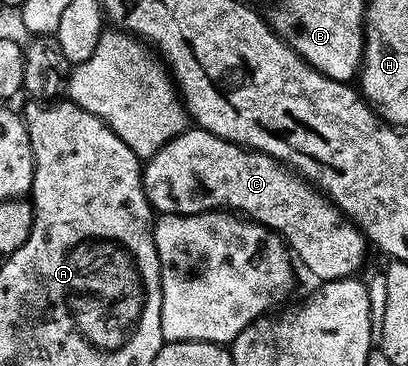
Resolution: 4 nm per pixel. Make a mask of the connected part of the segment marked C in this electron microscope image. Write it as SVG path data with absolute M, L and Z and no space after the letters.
M189 127L179 133L170 143L163 145L153 157L143 162L144 190L157 214L210 213L216 210L231 211L266 225L284 238L285 245L313 273L317 282L337 281L343 277L359 274L364 265L366 238L357 225L353 225L335 203L328 200L318 189L312 188L299 173L281 165L270 155L257 149L245 149L218 135L199 127Z

